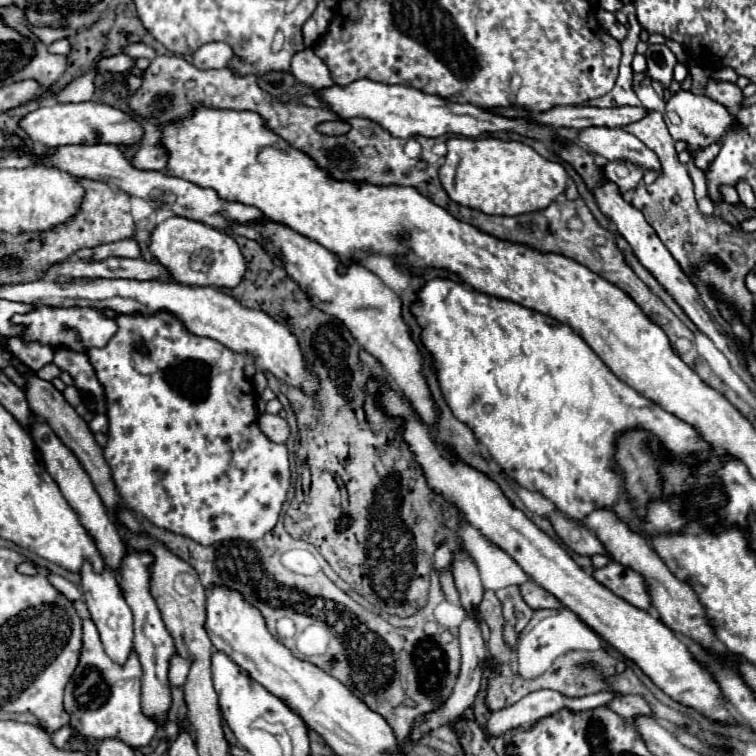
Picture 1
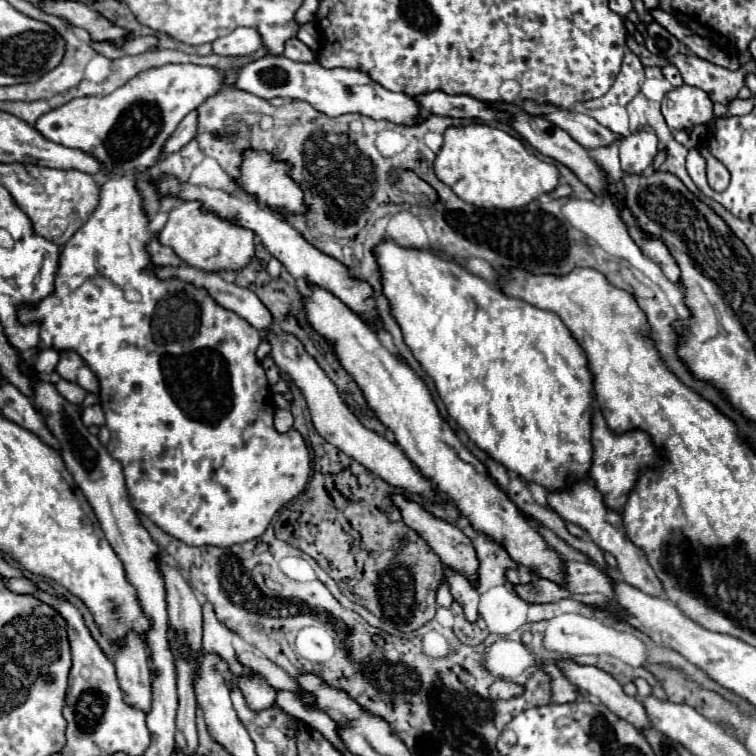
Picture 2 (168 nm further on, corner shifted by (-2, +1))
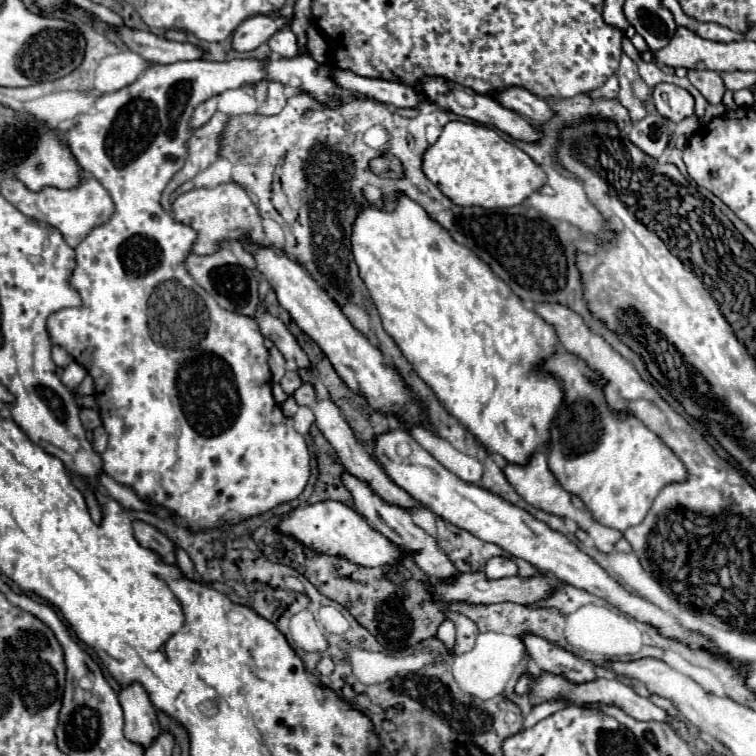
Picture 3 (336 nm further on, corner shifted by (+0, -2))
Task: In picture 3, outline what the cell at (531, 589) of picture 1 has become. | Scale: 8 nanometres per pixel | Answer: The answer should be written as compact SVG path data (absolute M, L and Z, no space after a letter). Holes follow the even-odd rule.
M492 557L486 563L484 573L490 579L502 579L502 577L514 577L516 575L516 563L508 557Z

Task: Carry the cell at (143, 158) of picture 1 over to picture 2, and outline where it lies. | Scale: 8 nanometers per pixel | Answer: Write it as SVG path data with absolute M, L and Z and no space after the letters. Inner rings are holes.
M190 112L174 130L174 134L164 142L162 152L164 154L174 154L178 152L182 146L186 146L196 134L196 112Z

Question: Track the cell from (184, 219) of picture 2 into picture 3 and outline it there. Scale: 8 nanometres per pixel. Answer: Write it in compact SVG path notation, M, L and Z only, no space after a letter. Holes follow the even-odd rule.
M234 181L212 187L212 189L206 189L206 187L190 189L182 195L178 195L178 199L172 205L172 211L174 211L176 221L182 221L198 231L198 241L194 243L194 249L192 249L198 255L214 253L214 245L220 245L222 241L230 241L230 239L238 241L238 237L242 237L242 233L250 233L250 237L254 237L254 241L258 241L258 243L262 243L262 239L264 239L262 217L260 217L256 205L252 203L246 189Z

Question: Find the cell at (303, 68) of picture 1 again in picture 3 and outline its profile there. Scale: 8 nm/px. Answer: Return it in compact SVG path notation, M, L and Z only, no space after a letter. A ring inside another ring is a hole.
M282 29L278 33L274 33L268 39L268 47L272 49L272 53L280 55L280 57L296 57L298 55L298 45L296 45L296 35L290 29Z

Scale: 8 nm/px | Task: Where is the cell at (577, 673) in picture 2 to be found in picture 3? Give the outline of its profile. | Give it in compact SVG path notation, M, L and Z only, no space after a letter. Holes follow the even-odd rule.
M524 633L522 643L524 643L526 655L528 655L528 671L532 675L539 677L542 671L550 671L550 673L562 673L570 681L592 681L596 677L596 673L590 665L582 663L570 651L566 651L538 635Z

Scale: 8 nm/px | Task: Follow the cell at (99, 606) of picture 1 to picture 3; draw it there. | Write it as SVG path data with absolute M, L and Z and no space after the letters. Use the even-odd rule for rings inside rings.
M134 683L124 687L118 699L126 719L126 725L124 725L126 739L144 749L150 747L160 735L160 725L156 719L156 709L148 699L148 693L142 689L142 685Z

